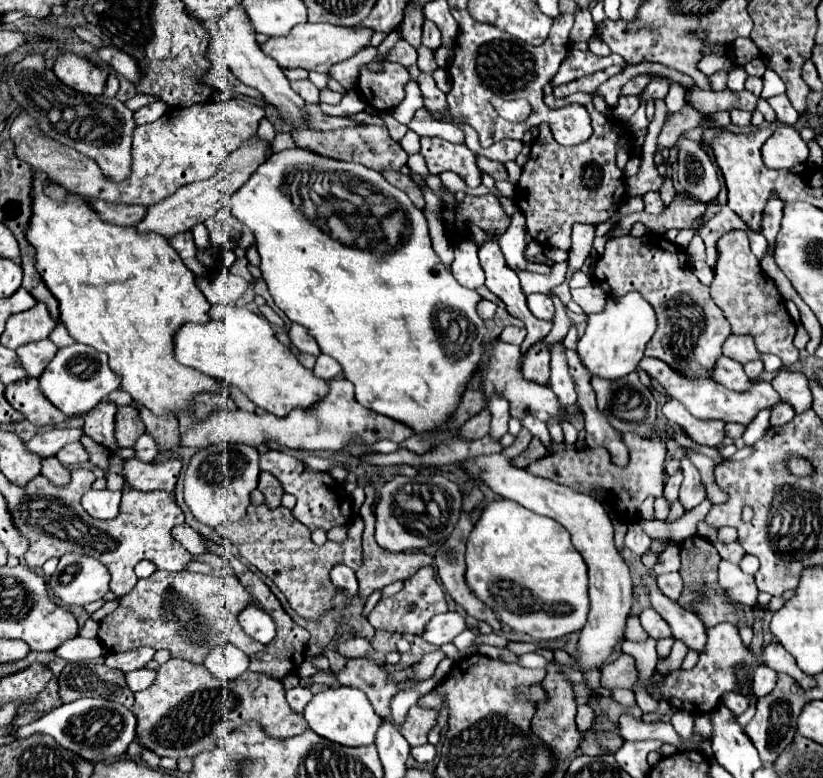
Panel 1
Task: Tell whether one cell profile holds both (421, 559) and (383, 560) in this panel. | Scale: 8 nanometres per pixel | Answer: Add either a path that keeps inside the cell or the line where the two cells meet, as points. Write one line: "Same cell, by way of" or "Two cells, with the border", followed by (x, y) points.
Same cell, by way of (402, 560)

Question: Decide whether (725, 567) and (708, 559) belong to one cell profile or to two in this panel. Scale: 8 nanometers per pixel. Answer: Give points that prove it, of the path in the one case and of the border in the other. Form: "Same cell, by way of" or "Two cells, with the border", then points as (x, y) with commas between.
Two cells, with the border (721, 560), (718, 574), (719, 587), (722, 588), (723, 595), (726, 595), (727, 599), (733, 600), (737, 605), (749, 606), (755, 610)

